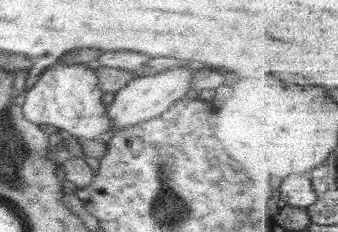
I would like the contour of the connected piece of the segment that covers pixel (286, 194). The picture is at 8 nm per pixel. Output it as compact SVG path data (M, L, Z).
M292 174L287 178L284 183L277 185L277 189L279 190L278 196L283 198L287 204L307 209L307 207L316 203L318 195L314 190L309 175Z

